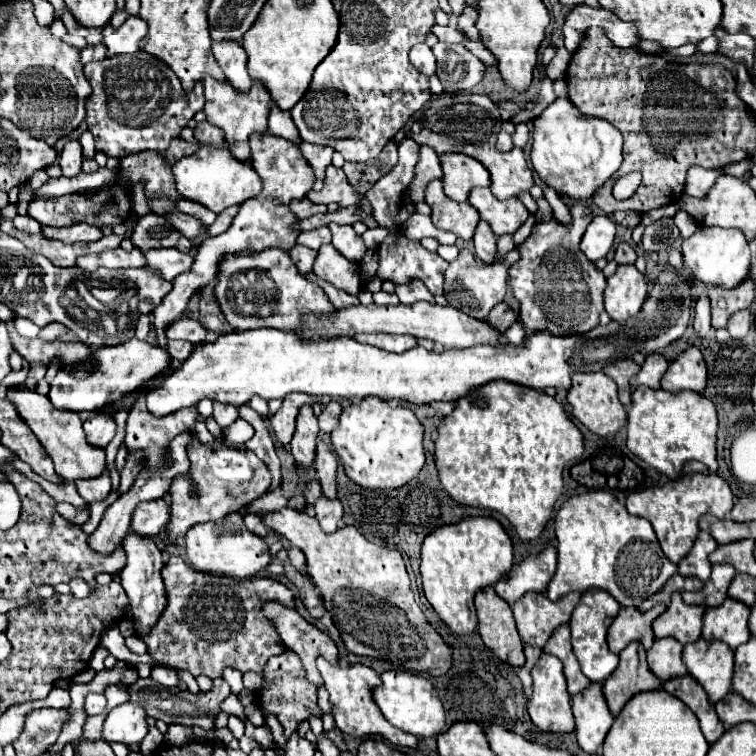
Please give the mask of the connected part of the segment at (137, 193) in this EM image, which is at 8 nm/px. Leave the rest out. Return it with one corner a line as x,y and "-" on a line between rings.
134,187
134,213
136,215
146,215
150,209
148,209
148,203
146,203
146,195
142,191
142,187

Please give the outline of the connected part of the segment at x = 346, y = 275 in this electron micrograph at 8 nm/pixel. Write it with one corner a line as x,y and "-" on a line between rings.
322,245
314,263
314,273
332,283
336,289
342,289
350,295
358,295
364,287
362,275
360,275
360,265
350,263
336,247
332,245

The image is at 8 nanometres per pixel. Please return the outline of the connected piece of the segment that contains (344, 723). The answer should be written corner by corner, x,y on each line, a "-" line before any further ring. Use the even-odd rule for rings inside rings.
318,659
318,671
324,679
324,687
330,693
330,705
332,705
332,713
334,713
334,721
336,727
344,733
344,735
352,735
352,737
382,737
384,741
390,741
396,747
408,747
408,749
416,749
418,747
418,737
400,731
398,727
394,727
392,723
388,723
384,719
384,715
378,711
378,705
374,703
370,691
374,687
378,687
378,683
382,681
380,675
366,667
366,665
350,665
350,667
340,667
340,665
330,665
324,659

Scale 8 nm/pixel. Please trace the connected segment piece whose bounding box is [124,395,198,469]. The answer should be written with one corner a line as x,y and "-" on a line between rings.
140,395
138,401
134,403
134,409
130,411
130,417
128,417
128,423
126,423
124,445
128,447
128,451
144,451
146,453
146,469
154,469
154,467
162,465
162,459
164,459
168,443
176,435
180,435
182,431
192,431
196,419
198,419
196,407
190,407
190,409
184,409
184,411
176,411
174,415
166,415
166,417
158,419
152,413
148,413
146,403
144,403
144,399

